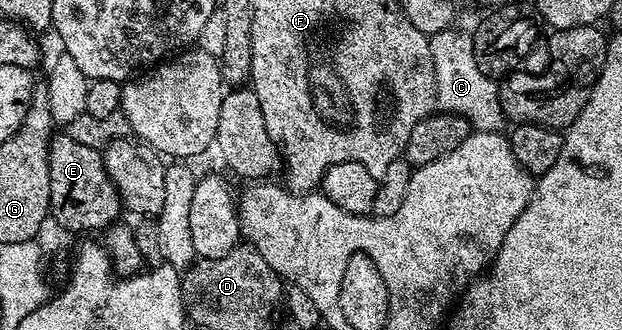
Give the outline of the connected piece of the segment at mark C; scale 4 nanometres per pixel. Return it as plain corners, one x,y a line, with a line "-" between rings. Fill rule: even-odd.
453,26
435,32
428,37
430,42
430,58
434,58
434,74
436,75
436,103
439,111
452,112
456,116
466,118
477,132
504,132
506,117
502,110
502,88
491,76
478,70
478,58
474,58
474,42
472,32
459,32

